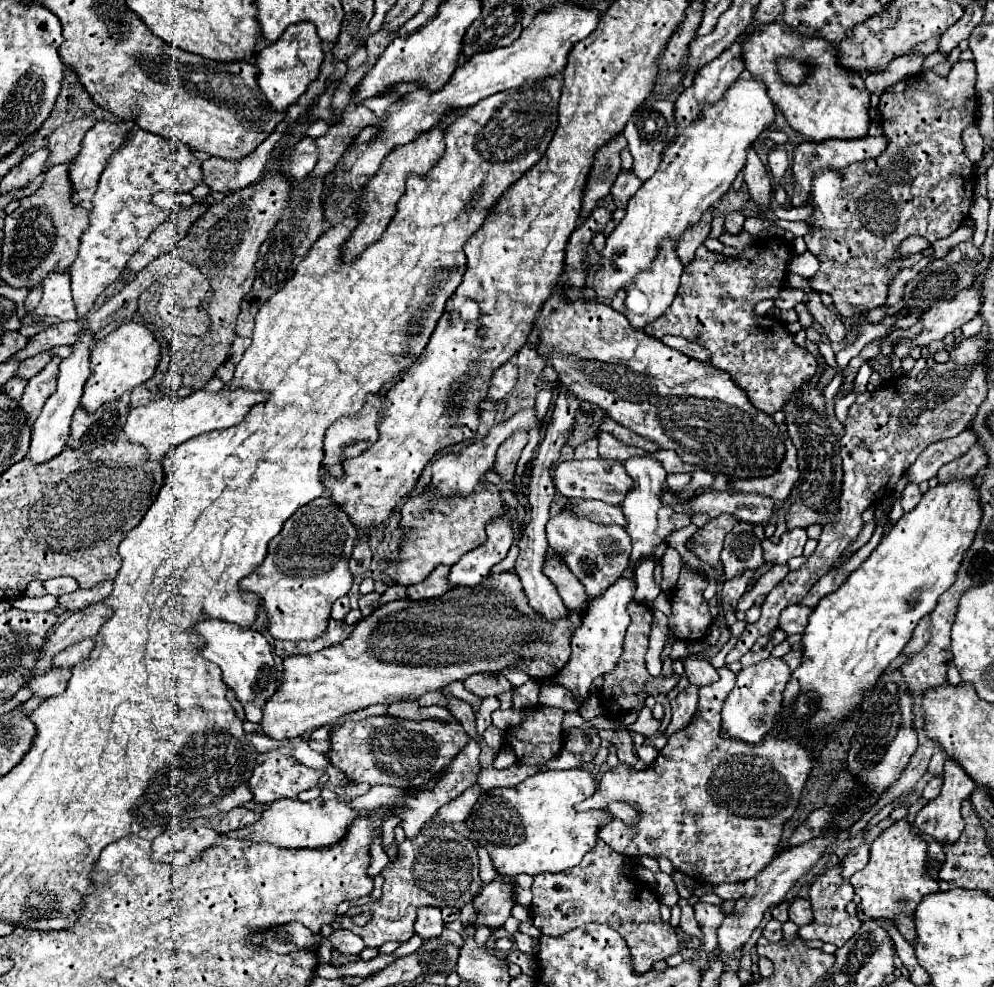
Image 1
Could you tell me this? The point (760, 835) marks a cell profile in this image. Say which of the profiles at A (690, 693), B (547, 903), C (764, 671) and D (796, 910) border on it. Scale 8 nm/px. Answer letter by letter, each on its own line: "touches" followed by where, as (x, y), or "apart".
A: touches (691, 716)
B: touches (614, 849)
C: touches (723, 702)
D: apart

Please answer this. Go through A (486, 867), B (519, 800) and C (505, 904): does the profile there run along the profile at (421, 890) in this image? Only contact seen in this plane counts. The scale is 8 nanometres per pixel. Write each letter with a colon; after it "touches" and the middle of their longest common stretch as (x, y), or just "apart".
A: touches (478, 866)
B: touches (471, 840)
C: touches (478, 893)

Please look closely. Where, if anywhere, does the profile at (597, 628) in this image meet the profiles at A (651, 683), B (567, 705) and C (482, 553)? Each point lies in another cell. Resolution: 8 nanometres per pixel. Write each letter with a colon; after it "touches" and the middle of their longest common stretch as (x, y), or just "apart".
A: touches (623, 640)
B: touches (569, 689)
C: apart

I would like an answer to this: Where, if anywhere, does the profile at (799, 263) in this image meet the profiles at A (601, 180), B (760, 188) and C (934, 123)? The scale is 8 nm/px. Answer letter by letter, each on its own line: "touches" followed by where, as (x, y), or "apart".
A: apart
B: apart
C: touches (818, 260)

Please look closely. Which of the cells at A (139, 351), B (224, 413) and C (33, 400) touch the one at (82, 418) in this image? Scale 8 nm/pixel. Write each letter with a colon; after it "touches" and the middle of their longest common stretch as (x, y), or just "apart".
A: touches (99, 406)
B: touches (125, 422)
C: apart

